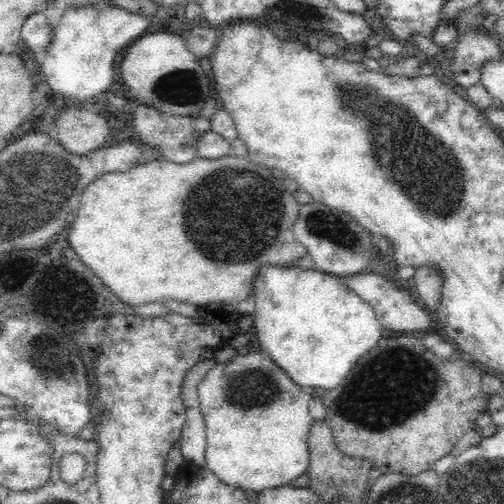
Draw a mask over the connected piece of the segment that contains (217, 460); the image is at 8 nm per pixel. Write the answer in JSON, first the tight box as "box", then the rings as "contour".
{"box":[197,350,313,493],"contour":[[[255,350],[248,352],[246,355],[234,355],[226,362],[217,363],[212,370],[208,371],[206,378],[200,382],[197,390],[197,396],[200,402],[201,412],[203,415],[204,426],[206,430],[206,453],[204,454],[204,466],[211,470],[224,484],[228,486],[245,490],[251,490],[261,493],[266,489],[290,485],[293,480],[296,480],[301,474],[307,472],[310,462],[310,451],[308,445],[309,433],[311,430],[313,419],[310,417],[309,405],[310,398],[302,392],[286,373],[284,373],[277,364],[264,352]]]}

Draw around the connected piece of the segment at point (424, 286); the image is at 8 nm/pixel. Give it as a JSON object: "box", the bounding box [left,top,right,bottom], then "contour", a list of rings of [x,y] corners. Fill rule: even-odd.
{"box":[413,267,442,316],"contour":[[[420,267],[413,276],[416,300],[436,316],[440,304],[440,286],[442,273],[434,267]]]}

